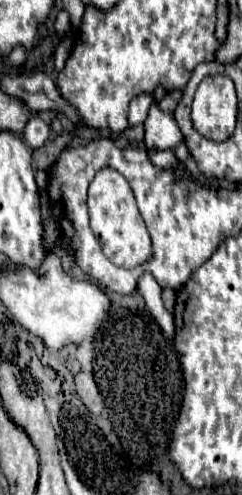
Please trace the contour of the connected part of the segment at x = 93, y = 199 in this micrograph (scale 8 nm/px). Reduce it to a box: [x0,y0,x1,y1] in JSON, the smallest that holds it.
[87,168,151,268]

